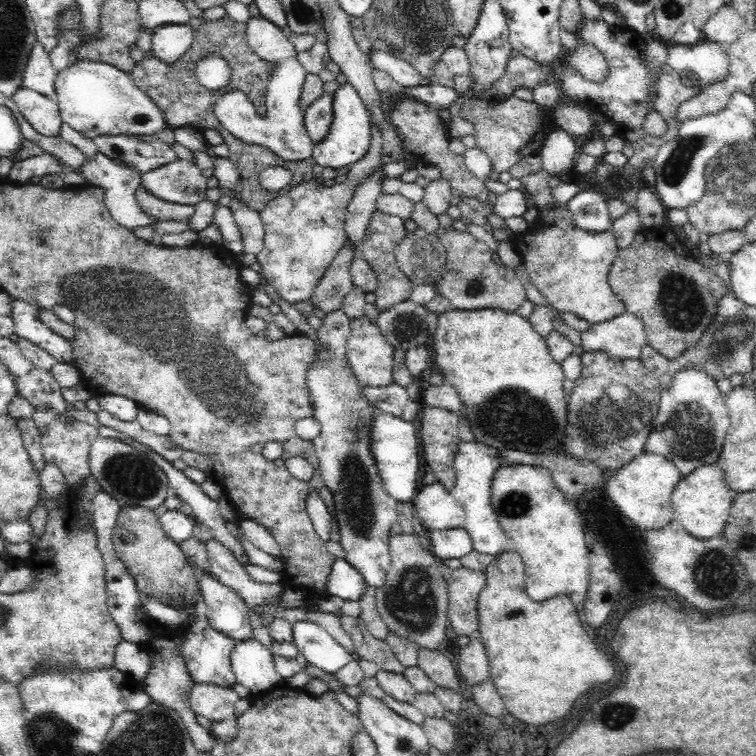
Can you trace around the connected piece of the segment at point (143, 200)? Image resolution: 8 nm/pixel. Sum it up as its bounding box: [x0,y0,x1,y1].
[135,187,196,222]

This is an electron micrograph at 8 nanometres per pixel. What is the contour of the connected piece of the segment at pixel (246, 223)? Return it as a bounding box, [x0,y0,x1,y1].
[229,201,264,255]

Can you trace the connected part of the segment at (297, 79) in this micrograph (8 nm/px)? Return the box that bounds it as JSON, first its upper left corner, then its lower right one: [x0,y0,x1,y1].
[234,17,314,160]

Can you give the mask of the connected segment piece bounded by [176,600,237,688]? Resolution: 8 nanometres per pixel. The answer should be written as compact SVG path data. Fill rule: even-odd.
M202 600L196 606L198 608L197 621L192 623L187 631L183 631L181 643L179 644L180 649L176 649L176 652L180 652L183 655L187 669L195 683L210 682L218 685L220 688L231 688L236 679L231 669L230 656L237 641L212 629L208 625L208 621L206 621L207 607Z

